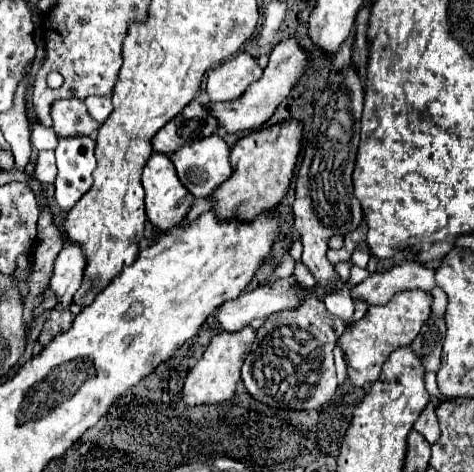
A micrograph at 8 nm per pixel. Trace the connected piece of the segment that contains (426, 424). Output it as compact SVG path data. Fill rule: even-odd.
M430 401L426 405L426 409L420 413L418 421L414 423L414 429L424 435L424 439L428 443L434 443L440 437L440 425L438 425L438 417L436 417L436 403Z

